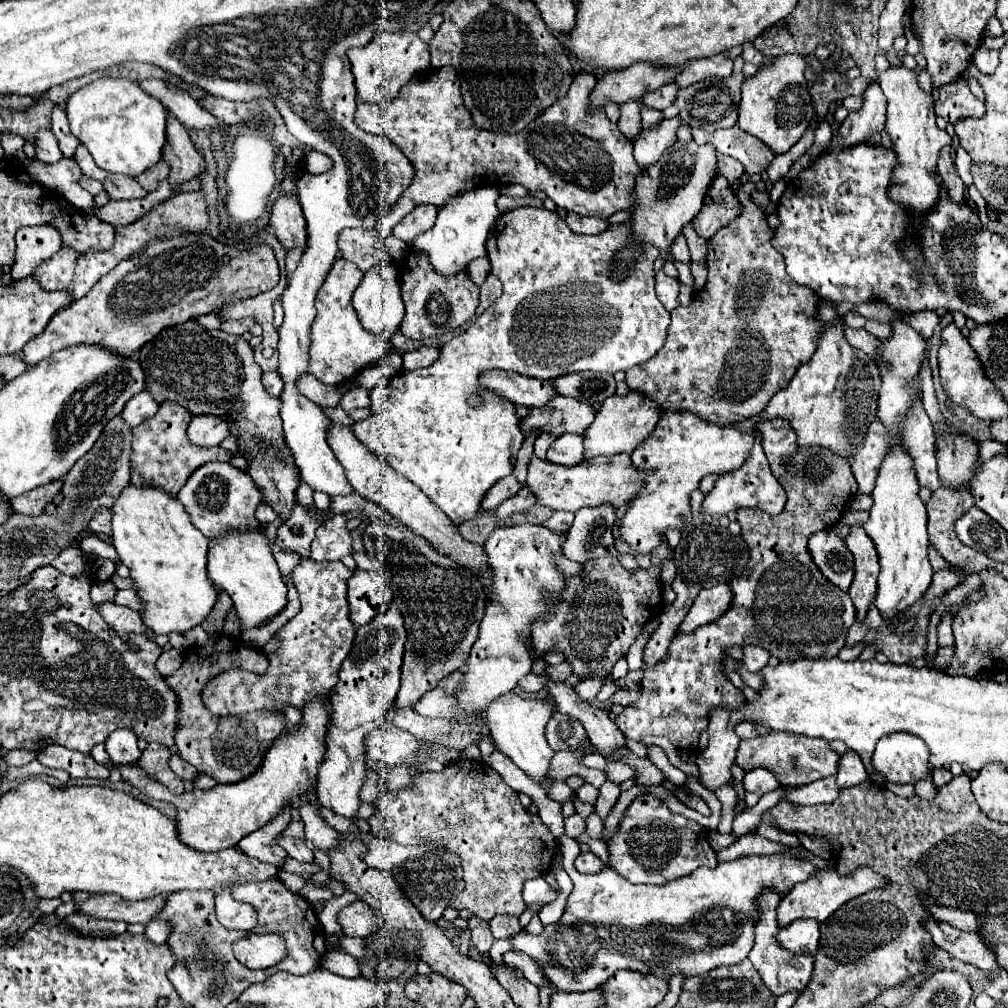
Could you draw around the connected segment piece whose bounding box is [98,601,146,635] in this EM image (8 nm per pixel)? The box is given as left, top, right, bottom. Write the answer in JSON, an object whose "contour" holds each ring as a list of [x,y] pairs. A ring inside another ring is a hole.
{"contour":[[[106,601],[106,603],[98,605],[98,611],[104,617],[104,621],[112,629],[116,629],[120,635],[130,633],[130,631],[136,631],[136,633],[146,631],[146,625],[140,621],[140,615],[136,611],[132,611],[132,609],[128,609],[128,607]]]}

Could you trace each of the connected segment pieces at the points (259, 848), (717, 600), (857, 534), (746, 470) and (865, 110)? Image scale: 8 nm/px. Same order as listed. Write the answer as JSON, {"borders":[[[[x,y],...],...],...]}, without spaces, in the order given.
{"borders":[[[[290,805],[276,817],[276,821],[270,821],[264,829],[258,829],[256,833],[250,833],[248,837],[244,837],[238,847],[246,853],[246,855],[252,855],[252,857],[258,857],[260,861],[268,861],[268,863],[274,863],[274,865],[282,865],[282,861],[288,857],[284,855],[284,851],[274,845],[274,837],[282,833],[282,829],[290,823]]],[[[716,585],[710,589],[702,589],[700,595],[696,597],[696,601],[692,603],[688,615],[684,617],[680,631],[692,633],[696,627],[712,623],[728,609],[730,601],[732,601],[732,593],[730,593],[728,585]]],[[[856,523],[850,527],[850,533],[846,535],[846,545],[854,555],[854,581],[848,589],[848,595],[852,597],[856,605],[856,617],[864,619],[872,599],[876,597],[876,581],[880,573],[880,561],[874,547],[874,541],[866,535],[862,529],[862,523]]],[[[758,435],[744,465],[732,473],[724,473],[716,481],[714,489],[706,495],[706,499],[702,503],[702,513],[712,515],[712,517],[722,517],[722,515],[728,515],[730,511],[736,511],[742,507],[758,507],[770,515],[776,515],[784,509],[784,505],[786,505],[784,487],[776,481],[776,477],[770,471],[770,465],[768,465],[764,447],[762,447],[762,435]]],[[[874,81],[864,91],[864,103],[858,111],[850,111],[848,117],[840,125],[840,133],[836,137],[838,145],[830,145],[830,149],[836,147],[848,147],[864,143],[864,137],[872,131],[884,129],[884,109],[886,109],[886,97],[880,89],[880,83]]]]}

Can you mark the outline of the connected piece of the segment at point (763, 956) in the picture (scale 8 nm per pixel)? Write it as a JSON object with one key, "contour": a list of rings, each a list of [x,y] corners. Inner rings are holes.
{"contour":[[[762,889],[762,893],[756,897],[756,905],[758,905],[758,913],[760,913],[760,919],[758,923],[754,925],[754,947],[748,955],[748,959],[754,963],[756,971],[760,973],[762,981],[768,985],[768,989],[772,989],[772,993],[776,995],[784,995],[788,991],[794,991],[794,993],[802,993],[806,987],[808,987],[808,981],[812,977],[812,967],[814,967],[814,957],[798,957],[794,955],[792,951],[784,949],[776,935],[778,935],[778,925],[776,925],[776,905],[780,903],[782,895],[774,889]]]}

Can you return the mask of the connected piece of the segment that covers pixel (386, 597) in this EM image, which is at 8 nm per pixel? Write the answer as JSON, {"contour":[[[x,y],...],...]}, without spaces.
{"contour":[[[354,569],[354,575],[348,579],[350,621],[354,621],[354,625],[374,621],[388,609],[390,603],[392,589],[380,573]]]}

